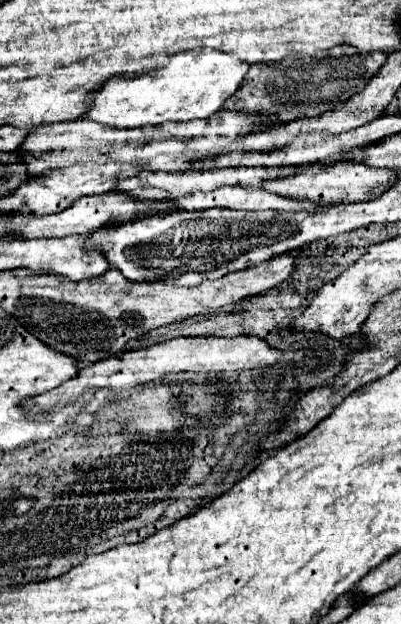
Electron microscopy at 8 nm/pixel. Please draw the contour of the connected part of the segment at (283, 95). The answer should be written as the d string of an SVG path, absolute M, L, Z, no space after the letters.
M342 44L334 46L318 56L296 60L286 58L284 62L272 64L254 64L250 66L246 80L238 88L238 92L224 104L226 110L248 110L248 112L264 112L272 114L276 122L290 122L296 118L316 116L332 110L340 102L344 102L354 92L362 90L366 82L378 72L384 64L384 52L358 52L358 48Z

